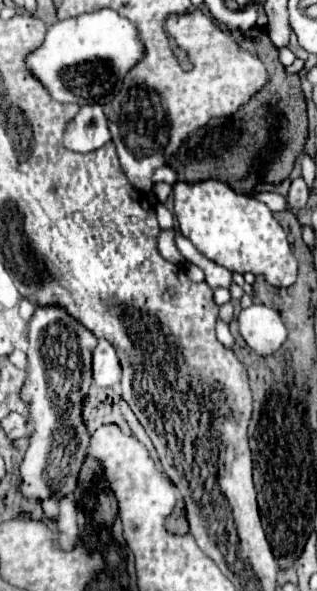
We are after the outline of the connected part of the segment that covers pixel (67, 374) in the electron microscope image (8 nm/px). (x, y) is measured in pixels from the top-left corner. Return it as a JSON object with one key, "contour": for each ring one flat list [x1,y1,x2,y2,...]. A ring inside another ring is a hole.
{"contour":[[41,307,33,315,29,323,29,377,23,385,23,401,31,405,33,417,33,435,27,447,27,453,21,463,21,477,23,477,23,493,31,499,45,499,45,497,63,497,71,495,75,489,75,481,81,469,83,459,87,457,89,435,81,423,81,399,85,397,91,385,91,351,95,349,97,339,91,331,79,325,73,317,69,317,59,307]]}

